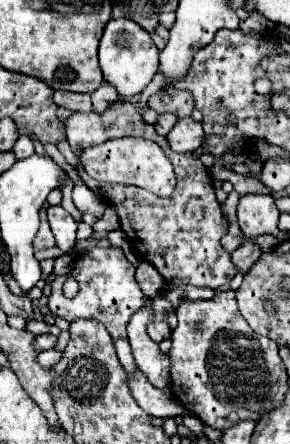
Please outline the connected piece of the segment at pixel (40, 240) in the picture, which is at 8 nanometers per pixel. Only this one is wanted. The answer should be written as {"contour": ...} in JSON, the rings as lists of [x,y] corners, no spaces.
{"contour":[[[46,207],[40,209],[40,229],[34,237],[34,249],[46,249],[46,247],[54,247],[54,237],[52,237],[52,231],[50,231],[50,225],[48,225],[48,219],[46,219]]]}

